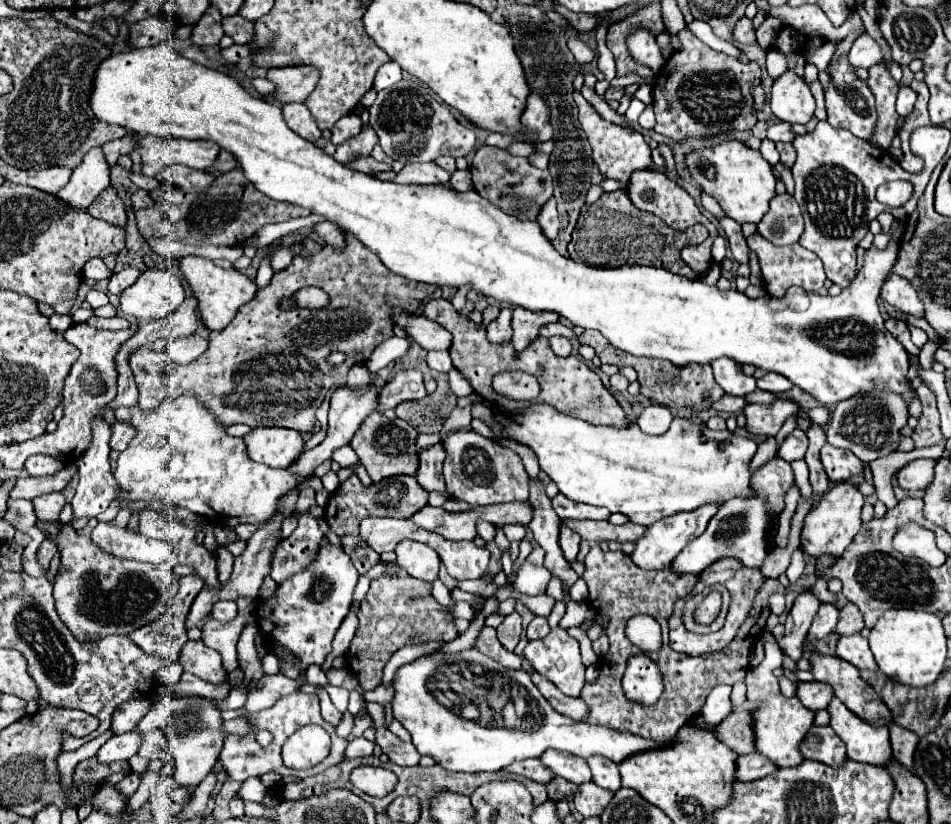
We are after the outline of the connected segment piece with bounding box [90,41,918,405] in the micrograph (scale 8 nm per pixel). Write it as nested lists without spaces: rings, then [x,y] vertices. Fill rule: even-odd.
[[[164,41],[160,45],[154,47],[142,47],[142,49],[132,49],[132,51],[124,51],[124,53],[114,53],[112,57],[108,57],[106,61],[100,63],[98,71],[96,71],[96,79],[94,79],[94,93],[90,97],[90,107],[94,111],[94,115],[100,121],[112,123],[112,125],[120,125],[128,131],[134,131],[138,135],[156,135],[156,137],[178,137],[178,139],[210,139],[216,145],[220,145],[222,151],[228,151],[234,155],[234,159],[238,161],[238,167],[244,171],[246,179],[264,195],[268,195],[274,201],[284,201],[284,203],[292,203],[298,207],[308,209],[314,215],[324,217],[328,223],[334,223],[338,229],[342,229],[342,233],[352,233],[354,237],[358,237],[358,241],[362,241],[372,253],[378,255],[378,259],[394,273],[406,277],[406,279],[414,279],[414,281],[422,281],[422,283],[432,283],[438,287],[452,287],[452,289],[460,289],[464,285],[470,285],[470,289],[474,289],[476,293],[484,295],[484,297],[494,297],[496,301],[514,305],[514,307],[524,307],[530,311],[554,311],[562,317],[566,317],[572,325],[584,327],[584,329],[596,329],[600,331],[610,345],[614,345],[616,349],[622,349],[626,353],[632,353],[636,357],[658,357],[658,359],[668,359],[674,365],[690,365],[690,363],[712,363],[718,357],[730,357],[738,363],[750,363],[758,369],[764,371],[774,371],[780,373],[784,377],[788,377],[794,385],[798,385],[802,391],[810,393],[814,399],[818,399],[822,405],[836,405],[838,401],[846,401],[858,393],[882,393],[882,391],[890,391],[890,393],[898,393],[902,395],[902,399],[910,405],[914,399],[918,399],[916,389],[912,387],[912,381],[906,377],[910,361],[908,361],[908,353],[906,349],[896,341],[896,337],[892,337],[886,327],[884,327],[884,319],[880,315],[878,309],[878,295],[880,295],[880,287],[884,283],[884,279],[888,277],[896,257],[898,257],[898,233],[894,233],[894,237],[890,239],[888,247],[884,251],[878,251],[874,247],[870,247],[866,251],[864,257],[864,267],[858,271],[854,283],[850,287],[846,287],[840,295],[830,297],[830,295],[818,295],[818,293],[808,293],[802,287],[792,287],[782,299],[778,297],[760,297],[760,299],[750,299],[744,293],[736,291],[736,289],[728,289],[728,291],[720,291],[718,287],[710,287],[706,283],[702,283],[700,279],[686,279],[682,275],[674,275],[662,267],[646,267],[646,265],[624,265],[618,269],[610,269],[610,267],[592,267],[592,265],[584,265],[584,263],[576,263],[570,257],[562,257],[550,243],[548,237],[544,237],[542,227],[538,225],[538,221],[518,221],[518,217],[510,217],[508,213],[502,213],[502,209],[498,209],[496,205],[490,205],[490,201],[486,201],[478,191],[466,191],[460,193],[448,185],[400,185],[394,181],[380,181],[374,175],[366,175],[366,173],[358,173],[354,169],[350,169],[348,165],[336,161],[334,157],[330,157],[328,153],[324,153],[324,149],[312,141],[306,141],[302,137],[298,137],[294,131],[290,131],[290,127],[284,123],[282,117],[282,109],[274,103],[268,103],[264,99],[256,99],[250,93],[246,93],[234,77],[216,71],[216,69],[208,69],[200,63],[194,63],[182,55],[178,55],[176,51],[172,51],[172,47]]]

